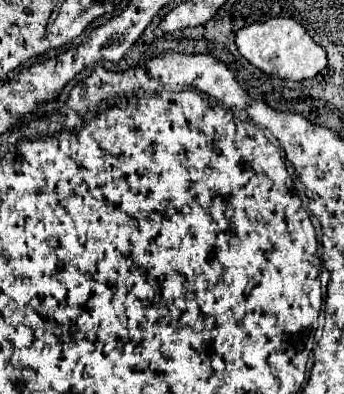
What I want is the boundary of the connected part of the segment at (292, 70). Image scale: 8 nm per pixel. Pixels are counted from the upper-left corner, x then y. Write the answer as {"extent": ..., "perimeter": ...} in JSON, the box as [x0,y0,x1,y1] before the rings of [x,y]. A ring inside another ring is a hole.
{"extent":[236,18,328,82],"perimeter":[[[270,18],[268,22],[262,22],[262,24],[244,26],[236,34],[236,46],[250,64],[254,64],[256,68],[260,68],[266,74],[280,72],[282,80],[298,82],[298,80],[314,78],[328,64],[326,50],[322,46],[318,46],[310,38],[310,34],[304,30],[304,26],[292,18]]]}

